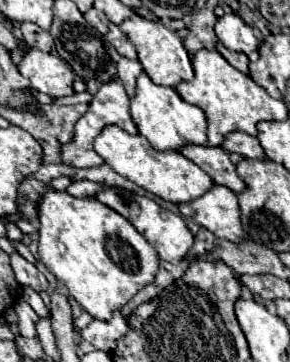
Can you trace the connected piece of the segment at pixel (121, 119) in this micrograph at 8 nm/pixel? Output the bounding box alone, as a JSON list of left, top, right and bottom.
[61,82,137,168]

